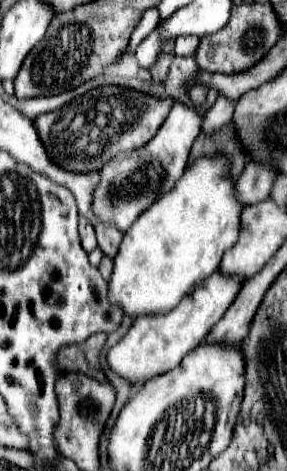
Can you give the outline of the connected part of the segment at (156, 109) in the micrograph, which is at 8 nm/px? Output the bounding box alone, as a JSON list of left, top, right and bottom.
[35,85,175,173]

